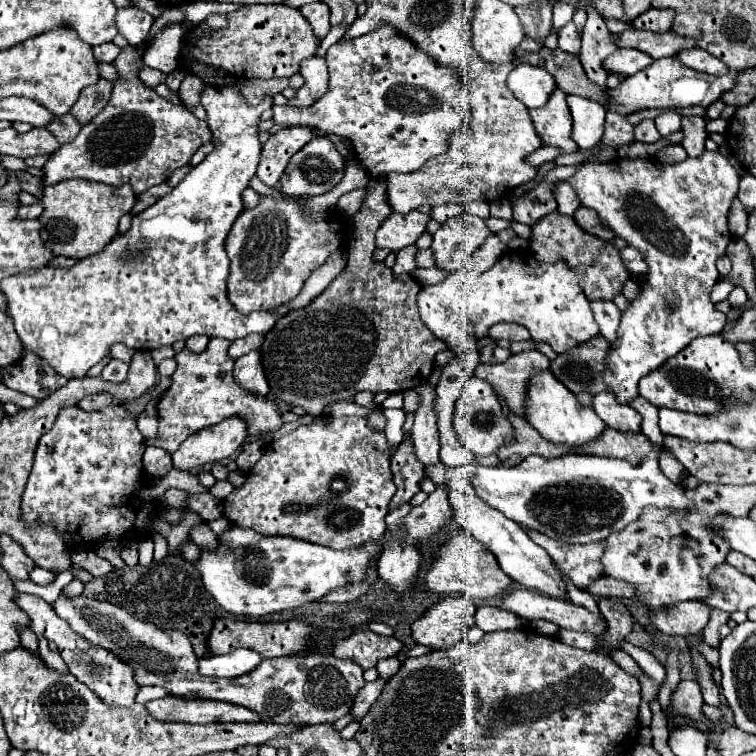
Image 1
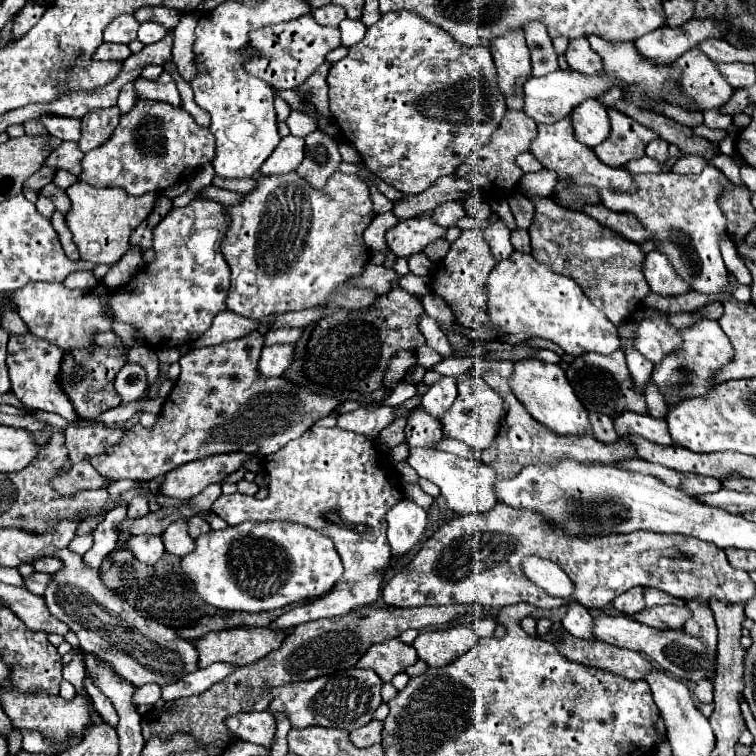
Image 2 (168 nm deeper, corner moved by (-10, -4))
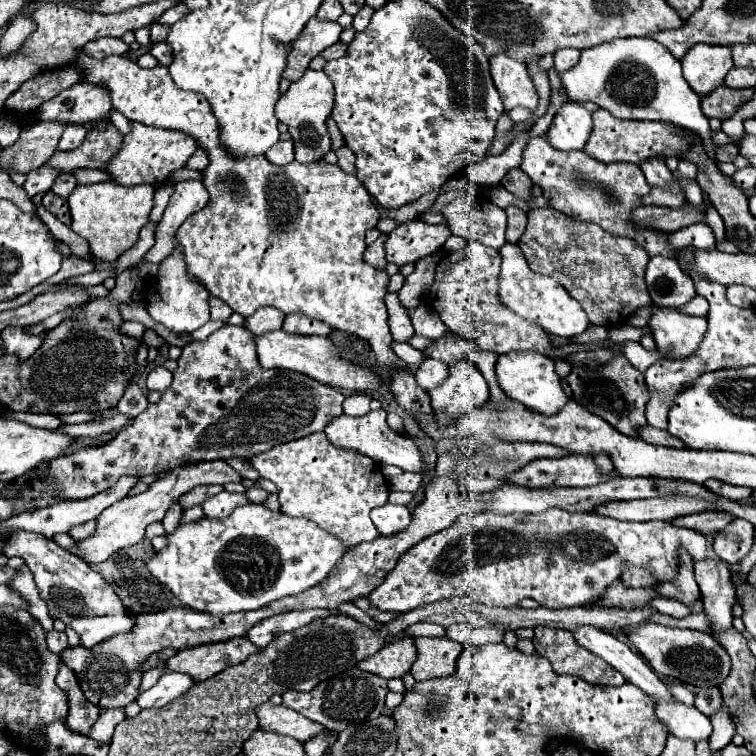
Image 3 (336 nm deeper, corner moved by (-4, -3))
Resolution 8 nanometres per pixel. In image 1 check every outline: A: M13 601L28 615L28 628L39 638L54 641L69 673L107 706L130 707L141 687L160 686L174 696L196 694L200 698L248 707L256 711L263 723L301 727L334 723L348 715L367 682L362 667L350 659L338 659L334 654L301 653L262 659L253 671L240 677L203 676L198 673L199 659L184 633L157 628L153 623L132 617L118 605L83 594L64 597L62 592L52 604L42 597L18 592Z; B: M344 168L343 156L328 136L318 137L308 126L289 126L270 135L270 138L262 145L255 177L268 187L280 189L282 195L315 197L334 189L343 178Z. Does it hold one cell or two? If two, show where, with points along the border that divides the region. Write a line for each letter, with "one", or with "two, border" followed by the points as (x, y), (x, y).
A: two, border (51, 604), (52, 609), (81, 637), (95, 646), (102, 646), (125, 662), (140, 687)
B: two, border (316, 136), (311, 138), (290, 158), (279, 176), (278, 187)

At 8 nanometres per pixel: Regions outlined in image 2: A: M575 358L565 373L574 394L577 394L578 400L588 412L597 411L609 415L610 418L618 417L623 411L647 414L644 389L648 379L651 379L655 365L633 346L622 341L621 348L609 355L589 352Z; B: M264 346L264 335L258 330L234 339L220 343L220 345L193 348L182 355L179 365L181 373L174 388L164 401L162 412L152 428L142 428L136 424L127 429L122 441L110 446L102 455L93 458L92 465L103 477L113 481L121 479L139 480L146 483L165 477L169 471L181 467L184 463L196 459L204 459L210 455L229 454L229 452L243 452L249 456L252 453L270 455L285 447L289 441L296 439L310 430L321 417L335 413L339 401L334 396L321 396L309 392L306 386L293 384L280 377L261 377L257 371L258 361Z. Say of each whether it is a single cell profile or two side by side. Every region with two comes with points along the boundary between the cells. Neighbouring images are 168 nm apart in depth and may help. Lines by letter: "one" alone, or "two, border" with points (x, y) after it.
A: two, border (621, 348), (633, 385), (643, 396)
B: one

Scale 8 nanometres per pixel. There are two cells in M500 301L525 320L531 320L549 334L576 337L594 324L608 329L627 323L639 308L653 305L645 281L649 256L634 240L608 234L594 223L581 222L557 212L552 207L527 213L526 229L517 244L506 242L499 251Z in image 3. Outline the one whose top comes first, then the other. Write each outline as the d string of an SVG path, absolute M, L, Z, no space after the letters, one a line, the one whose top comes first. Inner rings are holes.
M552 207L531 210L527 213L526 229L517 242L533 272L548 276L560 283L569 296L580 303L590 324L608 329L627 323L639 308L653 305L645 281L649 256L634 240L608 234L594 223L581 222L557 212Z
M506 242L499 251L501 257L501 271L499 275L500 301L510 310L519 314L525 320L531 320L544 328L549 334L576 337L582 334L591 325L586 312L580 303L573 300L568 292L553 278L533 272L528 267L526 257L518 244Z

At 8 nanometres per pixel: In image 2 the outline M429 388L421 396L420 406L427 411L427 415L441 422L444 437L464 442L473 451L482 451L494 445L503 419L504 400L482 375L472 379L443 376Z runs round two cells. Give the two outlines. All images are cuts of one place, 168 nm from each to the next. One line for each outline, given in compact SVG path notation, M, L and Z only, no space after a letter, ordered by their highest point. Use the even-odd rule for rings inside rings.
M482 375L472 379L459 377L457 392L456 400L446 411L441 422L444 437L464 442L473 451L489 449L491 445L494 445L500 432L504 400L486 383Z
M443 376L438 382L430 385L428 392L421 396L420 403L422 409L427 411L427 415L442 422L444 414L458 395L457 380L455 377Z

